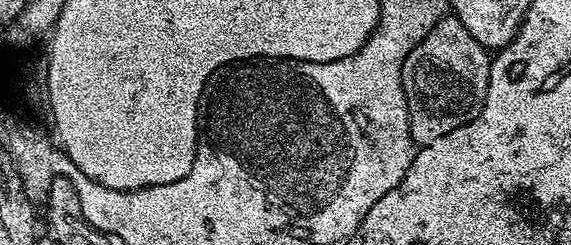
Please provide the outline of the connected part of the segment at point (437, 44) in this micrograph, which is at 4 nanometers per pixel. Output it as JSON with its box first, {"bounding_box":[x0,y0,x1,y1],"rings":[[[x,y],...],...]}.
{"bounding_box":[402,16,489,144],"rings":[[[445,16],[436,23],[436,27],[423,38],[406,56],[402,64],[402,88],[408,105],[408,123],[413,143],[427,144],[454,132],[454,128],[466,125],[474,116],[480,114],[488,91],[489,51],[455,16]]]}

